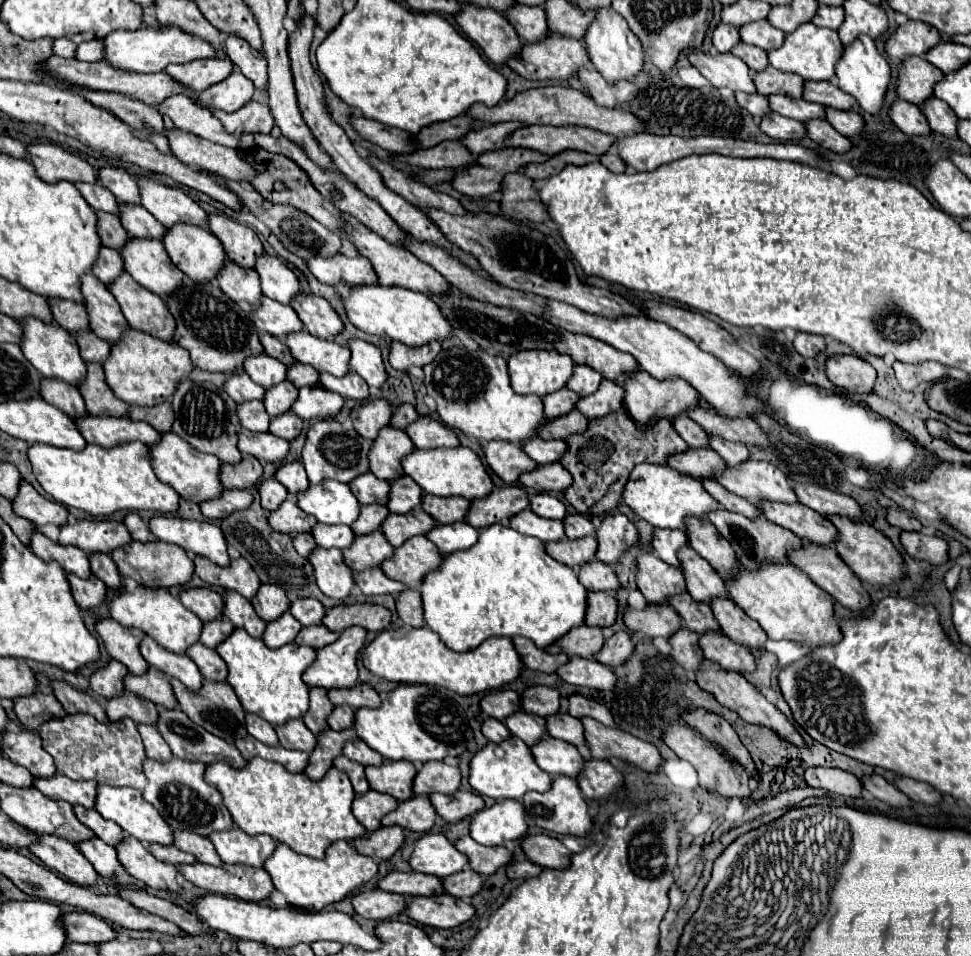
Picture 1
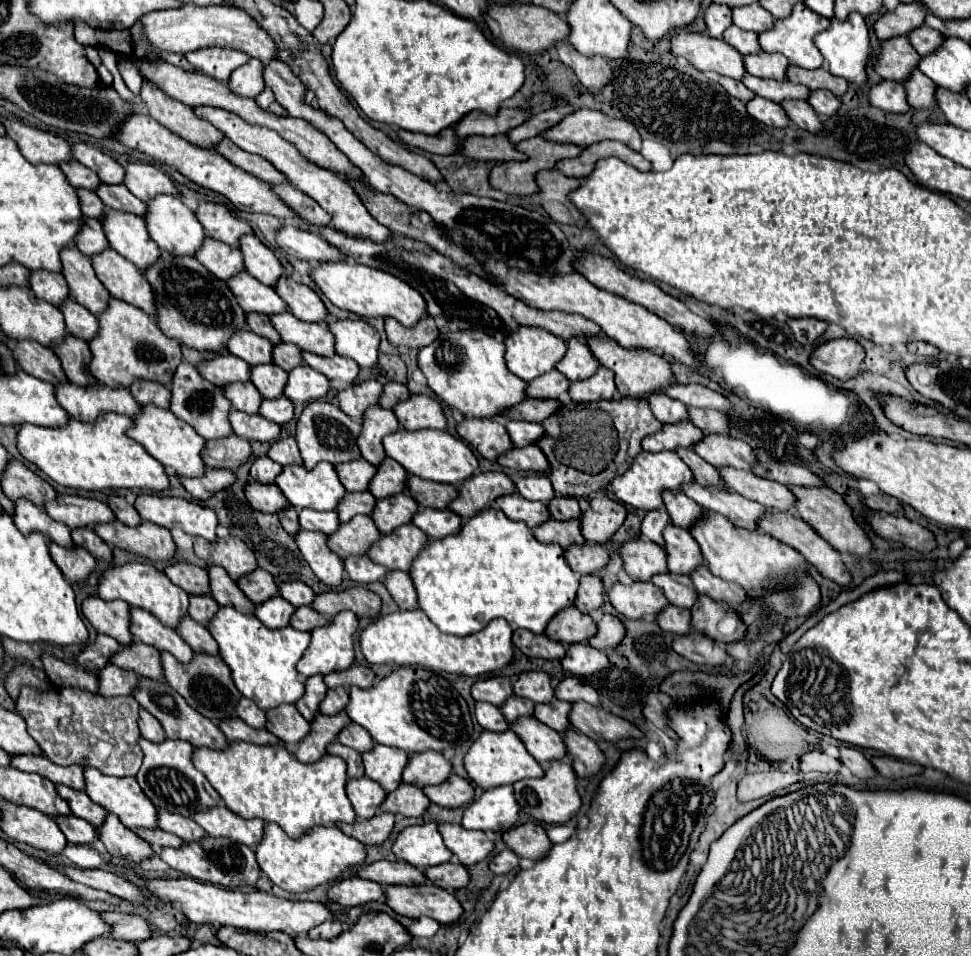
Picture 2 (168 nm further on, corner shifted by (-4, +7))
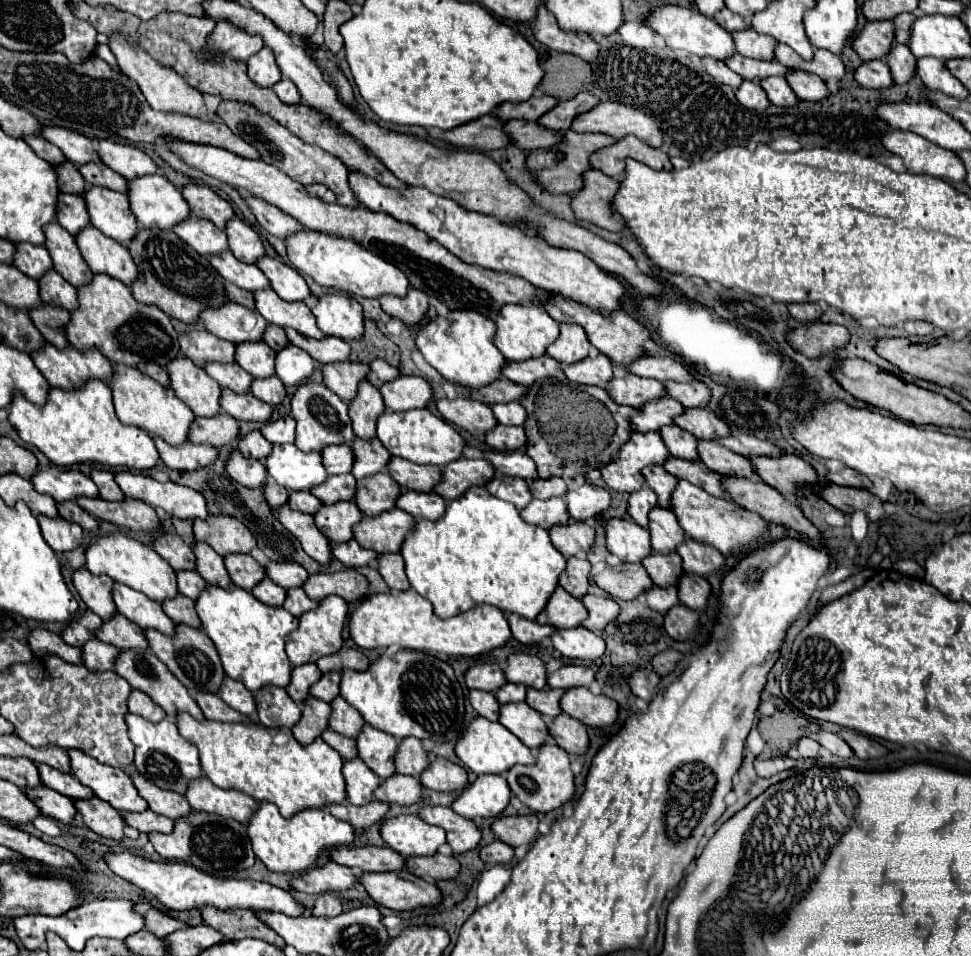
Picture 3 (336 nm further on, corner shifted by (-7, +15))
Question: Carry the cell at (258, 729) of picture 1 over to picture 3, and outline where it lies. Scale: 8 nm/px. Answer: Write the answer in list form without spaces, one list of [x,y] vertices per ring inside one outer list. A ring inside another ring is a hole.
[[[224,677],[222,685],[218,689],[218,695],[222,697],[224,703],[228,703],[232,709],[236,709],[242,715],[252,715],[256,711],[254,695],[242,683],[238,683],[230,677]]]

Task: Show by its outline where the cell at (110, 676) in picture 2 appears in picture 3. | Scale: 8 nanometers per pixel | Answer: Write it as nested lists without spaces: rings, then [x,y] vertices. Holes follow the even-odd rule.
[[[90,639],[82,645],[82,661],[88,669],[94,669],[94,671],[114,669],[116,655],[118,655],[118,649],[114,649],[112,645],[106,645],[98,639]]]

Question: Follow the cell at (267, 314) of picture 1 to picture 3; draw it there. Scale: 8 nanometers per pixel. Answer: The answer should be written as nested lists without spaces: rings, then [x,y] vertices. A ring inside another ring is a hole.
[[[230,251],[218,253],[218,255],[208,255],[212,267],[230,283],[246,289],[246,291],[254,291],[254,289],[266,289],[270,283],[266,281],[266,275],[256,267],[256,265],[248,265],[238,261]]]

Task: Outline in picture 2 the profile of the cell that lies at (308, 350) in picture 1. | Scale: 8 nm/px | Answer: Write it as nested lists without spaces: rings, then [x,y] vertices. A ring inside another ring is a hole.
[[[289,311],[271,317],[271,323],[285,343],[293,343],[319,357],[335,357],[335,337],[331,337],[327,323],[305,323]]]

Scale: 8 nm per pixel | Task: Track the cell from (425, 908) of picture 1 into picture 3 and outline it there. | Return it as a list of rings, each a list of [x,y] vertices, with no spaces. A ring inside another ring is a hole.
[[[406,869],[390,873],[362,873],[358,883],[378,905],[392,911],[436,905],[442,899],[440,889],[434,883],[414,877],[412,873],[406,873]]]

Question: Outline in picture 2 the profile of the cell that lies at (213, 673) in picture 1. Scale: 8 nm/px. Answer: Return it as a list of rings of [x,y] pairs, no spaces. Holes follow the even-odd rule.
[[[185,617],[185,621],[179,623],[177,633],[187,641],[187,645],[197,655],[219,655],[219,647],[215,645],[215,639],[211,637],[209,629],[195,623],[191,617]]]

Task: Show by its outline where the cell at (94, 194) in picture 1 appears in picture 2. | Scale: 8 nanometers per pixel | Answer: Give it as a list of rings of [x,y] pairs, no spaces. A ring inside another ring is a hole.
[[[59,163],[61,171],[67,175],[67,179],[71,179],[71,185],[77,189],[91,189],[95,191],[101,185],[101,179],[87,167],[75,163]]]

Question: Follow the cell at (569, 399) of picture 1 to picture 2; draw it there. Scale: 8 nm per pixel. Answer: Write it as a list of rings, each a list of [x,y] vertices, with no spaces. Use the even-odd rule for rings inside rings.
[[[559,371],[545,373],[543,377],[537,377],[529,383],[527,395],[535,399],[559,399],[563,393],[569,391],[569,385],[571,381],[567,381],[567,377],[563,377]]]

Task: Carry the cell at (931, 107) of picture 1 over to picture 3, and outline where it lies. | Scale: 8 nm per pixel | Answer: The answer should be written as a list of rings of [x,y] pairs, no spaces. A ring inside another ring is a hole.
[[[894,43],[890,53],[886,53],[886,65],[892,73],[894,83],[902,85],[908,83],[910,77],[914,75],[914,65],[916,65],[916,57],[910,53],[910,49],[906,45],[898,45]]]

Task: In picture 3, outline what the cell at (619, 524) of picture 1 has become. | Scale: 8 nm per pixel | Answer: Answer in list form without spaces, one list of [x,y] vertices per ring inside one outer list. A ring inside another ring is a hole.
[[[584,483],[580,489],[566,493],[566,509],[570,519],[590,521],[596,513],[604,511],[610,505],[610,495],[606,489]]]

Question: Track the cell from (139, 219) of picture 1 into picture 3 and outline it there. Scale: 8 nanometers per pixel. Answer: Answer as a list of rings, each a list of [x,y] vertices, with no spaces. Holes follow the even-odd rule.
[[[86,163],[86,165],[80,165],[78,169],[80,169],[82,177],[86,179],[86,183],[102,185],[102,187],[108,187],[108,189],[126,193],[126,179],[122,175],[114,173],[104,163]]]

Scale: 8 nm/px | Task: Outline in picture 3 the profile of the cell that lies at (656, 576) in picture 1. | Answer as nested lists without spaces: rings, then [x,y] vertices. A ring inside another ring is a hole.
[[[618,517],[606,521],[606,547],[622,563],[640,563],[642,557],[652,553],[648,529]]]

